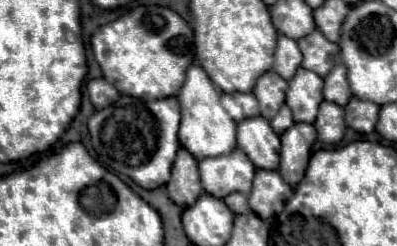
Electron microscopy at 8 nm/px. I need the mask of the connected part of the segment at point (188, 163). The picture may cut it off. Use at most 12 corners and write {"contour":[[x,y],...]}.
{"contour":[[180,149],[168,197],[190,207],[200,197],[198,161]]}

